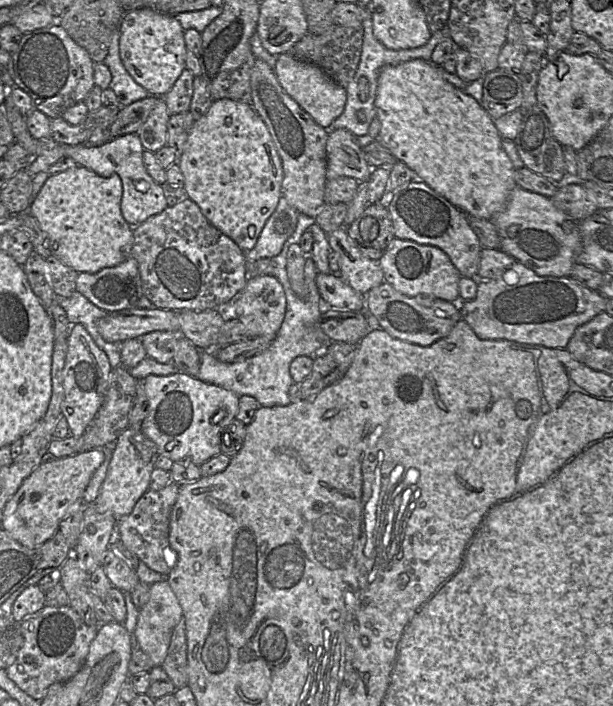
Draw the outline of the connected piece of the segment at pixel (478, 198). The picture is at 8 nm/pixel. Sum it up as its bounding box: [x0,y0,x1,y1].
[374,59,517,220]

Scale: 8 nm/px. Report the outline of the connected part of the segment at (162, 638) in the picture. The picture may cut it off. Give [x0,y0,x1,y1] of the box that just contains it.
[134,579,183,666]

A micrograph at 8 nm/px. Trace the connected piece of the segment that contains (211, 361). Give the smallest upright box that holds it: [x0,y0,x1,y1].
[196,244,332,406]

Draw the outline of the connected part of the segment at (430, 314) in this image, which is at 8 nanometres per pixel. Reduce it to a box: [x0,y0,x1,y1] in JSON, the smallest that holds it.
[365,282,461,346]

